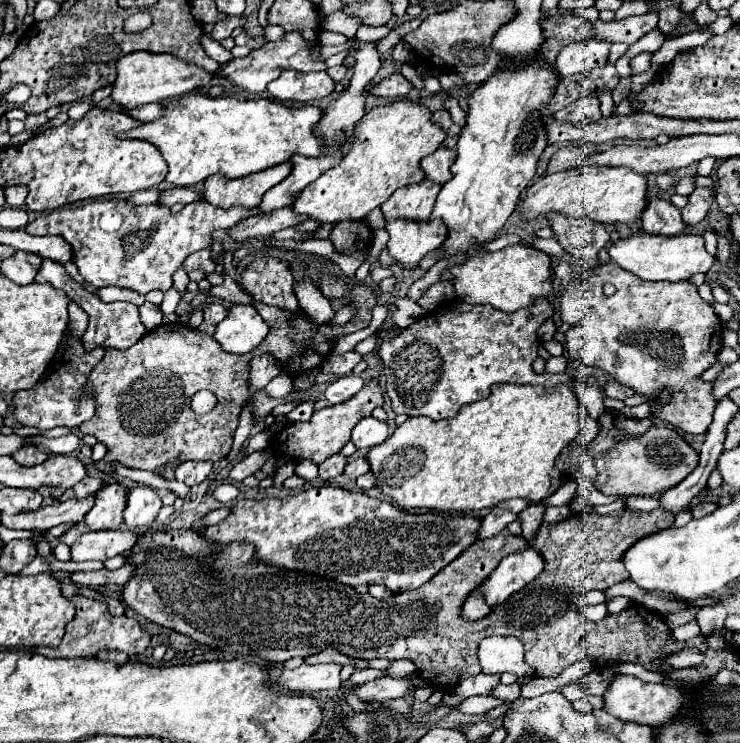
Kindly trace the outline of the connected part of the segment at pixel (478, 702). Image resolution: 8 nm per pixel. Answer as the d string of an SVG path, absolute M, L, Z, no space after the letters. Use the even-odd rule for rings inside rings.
M471 697L463 703L459 703L455 709L461 713L467 713L467 715L477 715L477 713L485 713L485 711L489 711L501 703L503 701L497 697Z

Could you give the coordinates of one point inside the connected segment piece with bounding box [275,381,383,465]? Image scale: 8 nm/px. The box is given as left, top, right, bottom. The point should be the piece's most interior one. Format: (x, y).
(327, 432)

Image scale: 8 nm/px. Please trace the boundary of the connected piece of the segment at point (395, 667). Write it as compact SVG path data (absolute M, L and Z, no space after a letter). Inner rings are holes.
M399 659L399 661L393 661L389 665L387 675L391 675L391 677L405 677L405 675L415 673L415 671L417 671L417 667L415 667L415 663L411 663L411 659Z

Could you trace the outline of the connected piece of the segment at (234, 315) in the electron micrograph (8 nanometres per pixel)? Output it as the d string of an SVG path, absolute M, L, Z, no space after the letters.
M231 305L227 317L217 325L215 339L229 353L253 351L269 333L269 325L251 305Z

